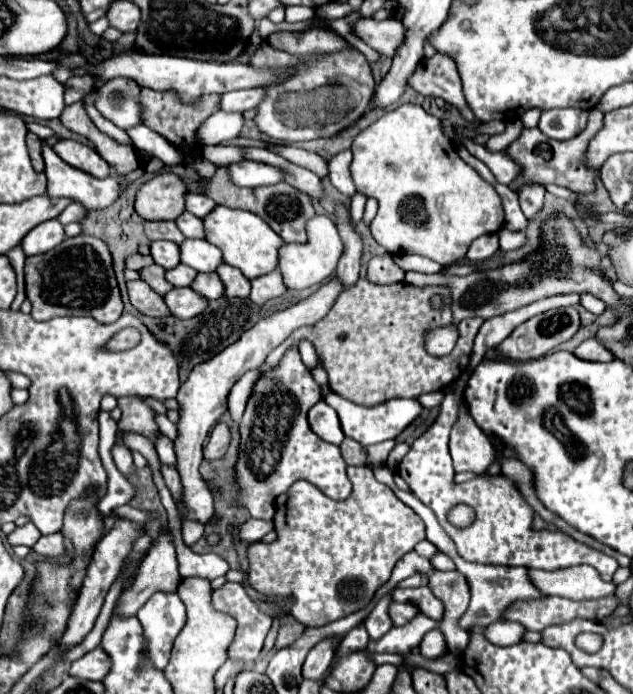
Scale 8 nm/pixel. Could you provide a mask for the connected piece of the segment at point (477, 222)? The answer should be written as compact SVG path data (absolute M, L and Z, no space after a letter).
M401 104L381 116L353 140L351 150L351 176L357 190L379 200L379 212L371 222L371 234L389 254L407 252L431 258L439 264L451 264L467 254L475 238L499 232L499 228L503 228L505 214L497 190L459 158L449 138L441 134L439 118L425 112L419 104Z

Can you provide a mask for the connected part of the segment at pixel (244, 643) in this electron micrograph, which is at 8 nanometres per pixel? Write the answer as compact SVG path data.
M225 582L221 588L213 590L211 604L215 610L237 620L237 632L227 650L229 660L241 660L249 664L255 662L263 650L263 640L269 632L271 618L261 614L253 606L253 600L247 596L243 586L235 582Z

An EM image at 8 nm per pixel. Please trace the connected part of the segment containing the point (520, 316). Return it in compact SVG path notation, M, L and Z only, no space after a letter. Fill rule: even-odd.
M559 294L559 296L549 296L545 300L537 300L533 304L527 304L523 308L517 308L513 312L507 312L497 318L489 318L483 322L483 326L477 332L473 354L471 354L471 368L475 368L481 358L485 358L485 352L497 344L501 344L519 324L527 322L529 318L543 314L553 308L565 308L565 306L575 306L579 304L579 294Z

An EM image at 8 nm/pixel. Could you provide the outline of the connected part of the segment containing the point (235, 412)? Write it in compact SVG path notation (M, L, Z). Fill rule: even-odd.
M261 368L247 372L247 374L231 388L229 400L227 400L231 420L235 420L235 422L241 420L241 414L243 414L243 410L245 410L245 398L249 398L249 390L253 388L253 382L257 380L257 374L261 374Z

